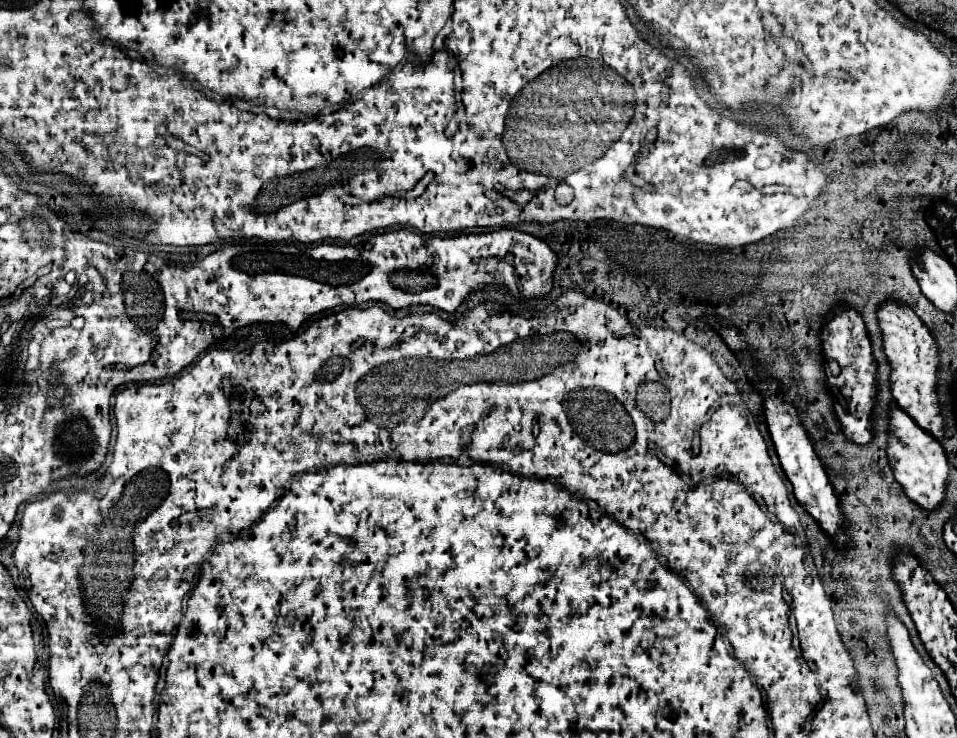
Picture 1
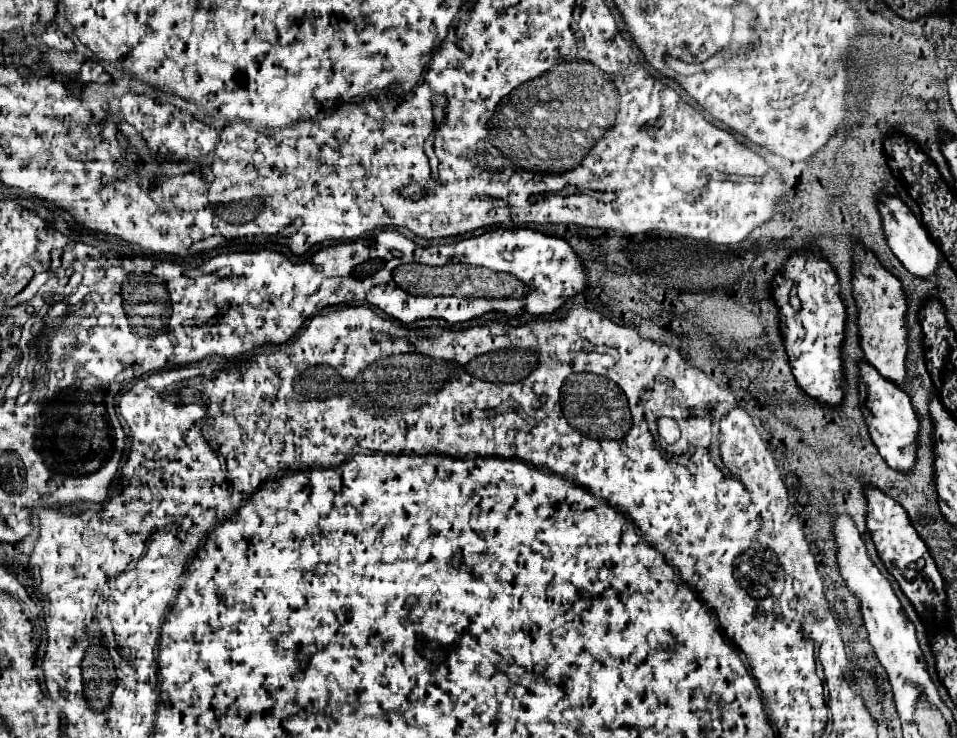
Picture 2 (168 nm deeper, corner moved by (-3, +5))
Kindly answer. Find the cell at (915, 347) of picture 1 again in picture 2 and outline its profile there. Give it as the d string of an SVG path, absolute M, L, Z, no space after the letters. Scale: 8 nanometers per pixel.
M866 249L858 253L858 273L854 273L854 299L858 305L860 345L868 363L874 365L884 379L896 383L898 387L906 387L910 383L906 369L906 295L902 291L902 283L892 273L882 269L878 259Z

